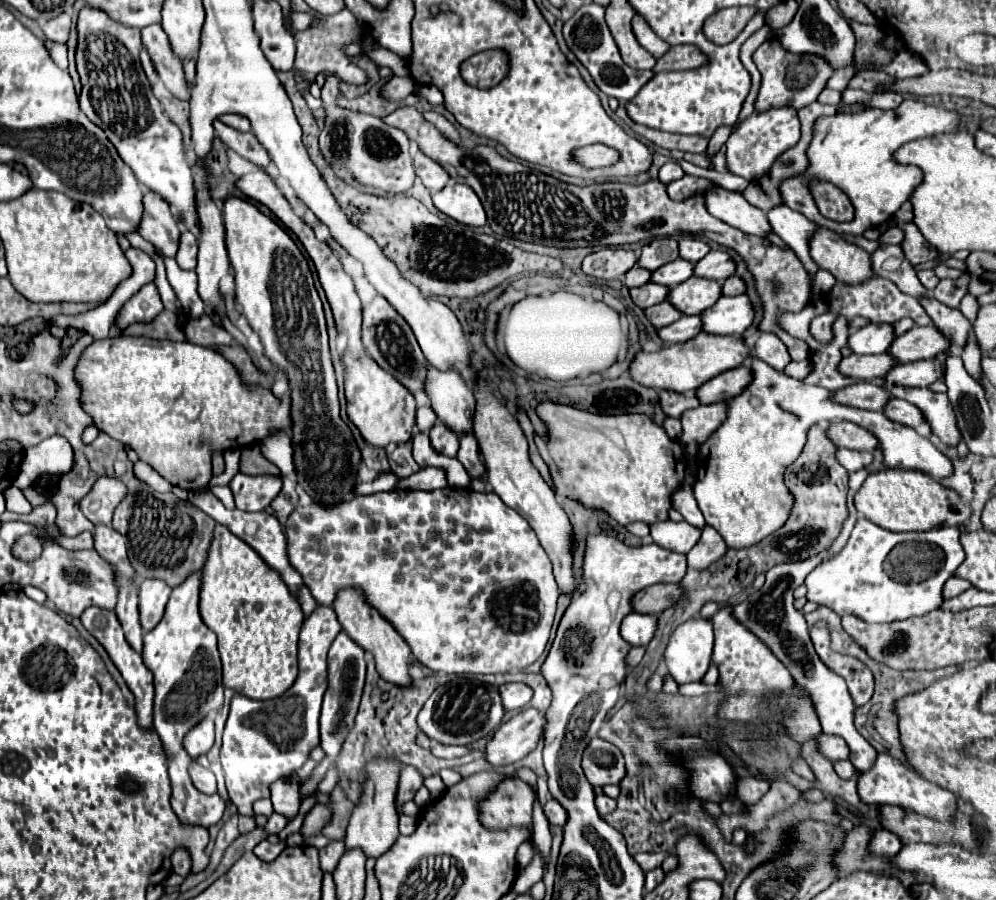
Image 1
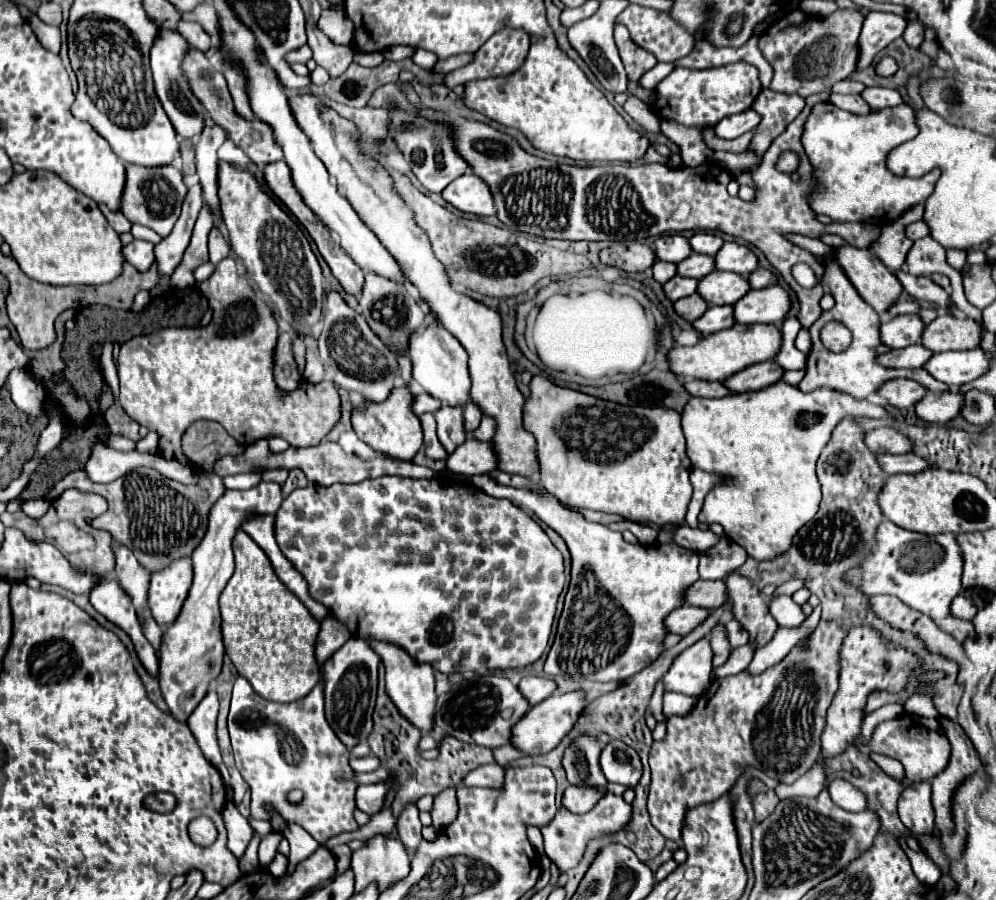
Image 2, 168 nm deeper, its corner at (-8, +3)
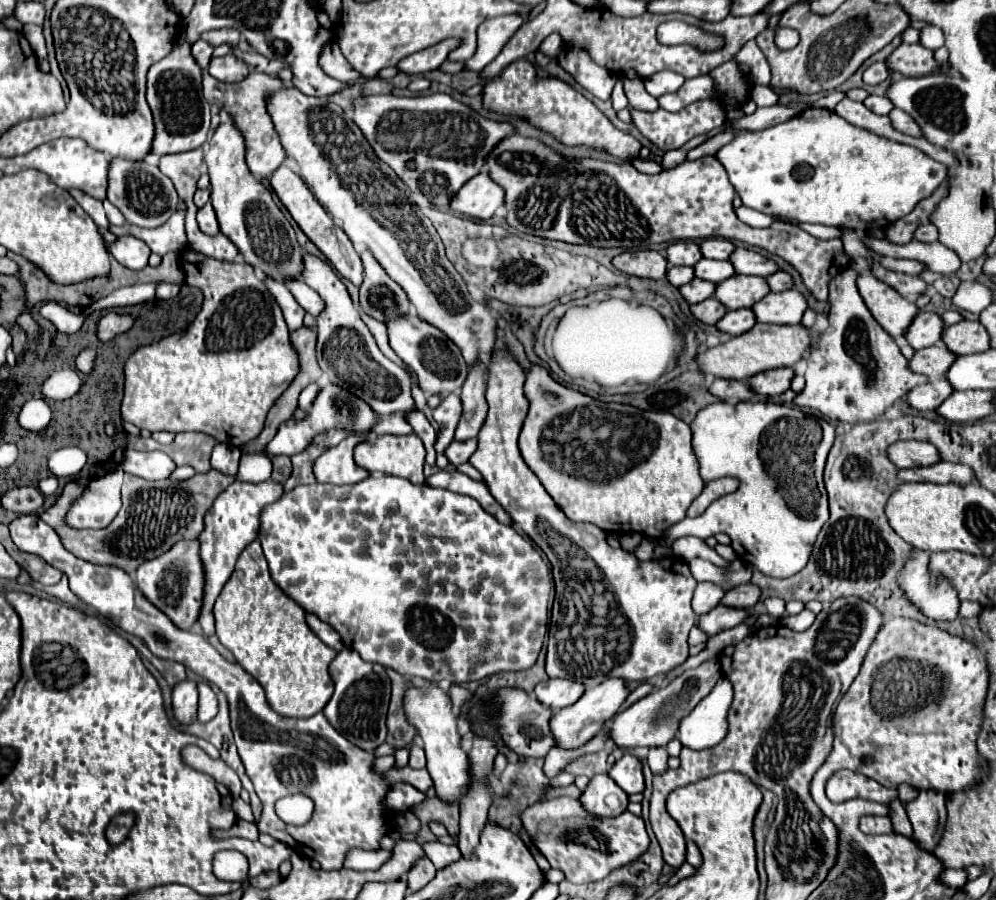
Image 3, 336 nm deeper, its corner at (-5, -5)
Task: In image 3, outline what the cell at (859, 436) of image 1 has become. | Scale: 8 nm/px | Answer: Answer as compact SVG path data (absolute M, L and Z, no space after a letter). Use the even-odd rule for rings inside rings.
M897 441L887 447L887 457L899 469L927 467L939 461L939 451L927 441Z

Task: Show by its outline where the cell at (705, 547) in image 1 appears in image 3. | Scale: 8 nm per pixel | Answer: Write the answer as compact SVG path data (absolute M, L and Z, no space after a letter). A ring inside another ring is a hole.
M699 581L695 587L695 595L693 595L693 611L697 615L709 613L713 607L719 605L723 593L725 591L719 589L719 585L711 585L709 581Z

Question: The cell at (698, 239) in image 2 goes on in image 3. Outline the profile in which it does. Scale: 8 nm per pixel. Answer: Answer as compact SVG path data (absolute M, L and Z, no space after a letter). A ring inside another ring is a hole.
M705 239L705 241L701 241L699 249L701 249L703 257L707 257L707 259L729 259L735 245L725 239Z

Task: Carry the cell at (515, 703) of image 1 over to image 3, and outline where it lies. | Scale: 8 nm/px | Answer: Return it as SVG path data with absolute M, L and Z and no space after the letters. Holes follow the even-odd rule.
M549 679L535 687L535 697L541 701L541 705L547 705L547 709L563 709L573 705L583 691L585 687L581 683L569 679Z

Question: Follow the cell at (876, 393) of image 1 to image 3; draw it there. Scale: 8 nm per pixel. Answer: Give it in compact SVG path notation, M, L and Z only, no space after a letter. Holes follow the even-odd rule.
M935 379L925 385L913 387L905 395L905 403L917 411L933 411L941 401L945 401L953 393L951 385L945 379Z

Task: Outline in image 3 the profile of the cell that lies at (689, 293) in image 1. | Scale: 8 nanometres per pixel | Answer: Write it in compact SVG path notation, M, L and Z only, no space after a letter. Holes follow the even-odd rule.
M733 275L727 281L721 281L715 285L715 299L723 301L727 309L753 307L767 293L769 293L769 287L763 277Z

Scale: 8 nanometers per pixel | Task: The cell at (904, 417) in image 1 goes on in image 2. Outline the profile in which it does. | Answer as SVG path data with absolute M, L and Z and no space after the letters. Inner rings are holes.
M944 391L944 393L928 393L918 405L916 415L928 423L948 423L958 417L964 405L964 393L960 391Z

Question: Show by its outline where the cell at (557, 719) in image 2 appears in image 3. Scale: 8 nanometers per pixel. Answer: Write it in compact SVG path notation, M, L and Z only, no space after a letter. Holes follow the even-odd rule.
M607 679L601 685L587 689L587 693L583 693L583 697L579 697L579 701L575 701L575 705L569 705L567 709L555 711L549 721L551 735L555 737L555 747L577 749L577 747L583 747L591 737L595 737L603 729L603 725L619 711L621 703L629 695L625 685L627 685L625 681Z

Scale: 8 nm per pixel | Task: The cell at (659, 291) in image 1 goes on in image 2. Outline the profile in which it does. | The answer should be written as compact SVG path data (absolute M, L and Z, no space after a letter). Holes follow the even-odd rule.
M676 275L674 279L670 279L666 285L664 285L664 291L666 295L672 299L672 301L678 301L682 297L688 297L688 295L694 295L698 291L698 281L696 279L690 279L690 277L680 277Z

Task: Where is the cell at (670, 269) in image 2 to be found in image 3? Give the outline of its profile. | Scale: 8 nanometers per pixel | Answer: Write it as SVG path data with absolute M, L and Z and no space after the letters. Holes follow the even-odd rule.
M669 267L667 269L667 281L673 287L681 287L693 279L693 267Z

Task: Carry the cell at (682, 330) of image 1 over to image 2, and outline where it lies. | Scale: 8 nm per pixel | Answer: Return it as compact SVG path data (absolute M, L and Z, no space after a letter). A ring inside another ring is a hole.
M720 305L720 307L710 307L696 323L694 327L702 333L702 335L710 335L722 329L732 327L734 321L734 307L732 305Z

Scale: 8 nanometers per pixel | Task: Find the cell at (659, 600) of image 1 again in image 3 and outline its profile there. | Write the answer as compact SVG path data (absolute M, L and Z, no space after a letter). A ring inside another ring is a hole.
M751 583L737 585L737 587L729 589L729 591L725 591L721 605L735 607L735 609L753 609L755 603L759 601L759 595L761 595L759 587L755 587Z

